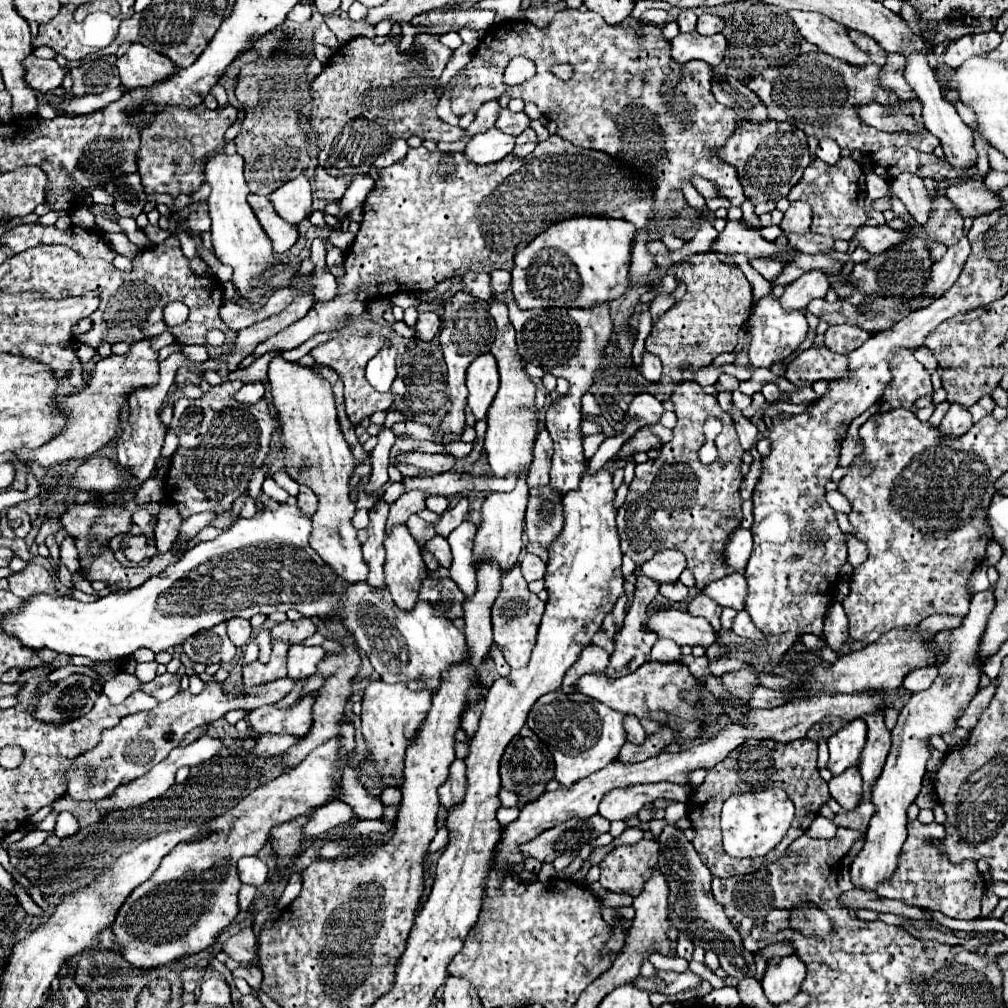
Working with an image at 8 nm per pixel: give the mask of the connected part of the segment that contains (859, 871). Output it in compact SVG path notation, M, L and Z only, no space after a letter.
M993 587L987 591L977 593L970 601L969 613L959 629L953 631L941 631L935 637L935 645L941 651L947 651L947 661L939 665L939 677L937 681L921 693L913 693L907 701L907 705L901 709L897 725L891 731L891 751L887 755L885 767L873 785L871 791L871 803L875 805L873 819L869 823L869 829L865 833L865 847L857 853L850 865L850 877L853 885L873 889L895 873L901 847L907 839L907 807L915 801L915 797L921 791L921 781L925 775L927 761L931 757L929 751L929 739L933 735L945 735L951 733L957 725L957 715L965 711L965 703L973 699L973 695L979 691L979 673L981 665L977 663L977 645L981 641L981 635L987 627L989 615L995 607L995 595Z

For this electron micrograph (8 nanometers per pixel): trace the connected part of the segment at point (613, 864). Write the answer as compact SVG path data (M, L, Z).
M641 839L635 845L615 847L599 865L599 883L613 893L627 893L637 897L643 891L645 879L653 875L657 867L659 843Z

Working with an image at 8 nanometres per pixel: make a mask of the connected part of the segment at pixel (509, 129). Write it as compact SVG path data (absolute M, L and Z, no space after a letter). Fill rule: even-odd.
M501 109L501 115L495 123L495 127L505 131L507 135L521 135L529 125L531 125L531 121L525 113L513 113L509 109Z

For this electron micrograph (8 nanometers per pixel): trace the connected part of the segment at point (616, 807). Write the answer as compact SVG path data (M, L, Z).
M655 783L655 785L637 785L627 789L615 789L605 795L599 805L599 815L607 821L625 821L635 815L643 805L653 803L657 799L681 801L687 803L693 789L689 785L681 787L677 783Z

